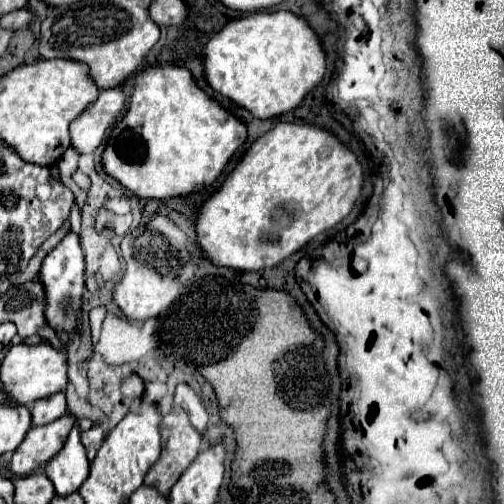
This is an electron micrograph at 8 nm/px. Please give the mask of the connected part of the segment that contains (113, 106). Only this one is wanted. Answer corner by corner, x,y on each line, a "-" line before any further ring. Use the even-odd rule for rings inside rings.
121,87
103,91
99,99
71,123
69,127
71,147
77,153
95,151
101,145
107,129
119,119
123,105
125,105
125,91

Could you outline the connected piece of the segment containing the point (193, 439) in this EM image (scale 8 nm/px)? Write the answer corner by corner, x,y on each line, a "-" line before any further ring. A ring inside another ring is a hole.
173,407
167,415
163,415
161,425
161,439
163,439
163,449
161,449
161,457
159,461
149,469
147,477
145,477
145,485
155,487
163,497
167,497
169,487
173,487
173,483
181,477
181,473
185,471
185,467
189,467
189,463
195,461
195,457
199,455
205,439
203,435
189,423
189,417
185,415
185,411
181,407

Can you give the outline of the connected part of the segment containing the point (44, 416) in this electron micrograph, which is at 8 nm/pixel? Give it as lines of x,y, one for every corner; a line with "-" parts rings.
61,391
57,395
49,395
49,397
33,403
31,423
33,425
47,425
47,423
63,417
65,413
67,413
67,401
65,401
65,393

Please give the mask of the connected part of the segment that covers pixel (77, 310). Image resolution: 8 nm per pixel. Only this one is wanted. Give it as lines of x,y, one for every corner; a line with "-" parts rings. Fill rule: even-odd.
71,231
43,261
39,281
45,289
45,321
55,333
65,333
71,337
73,333
81,333
83,329
83,319
81,315
81,295
85,289
85,255
79,243
79,237

